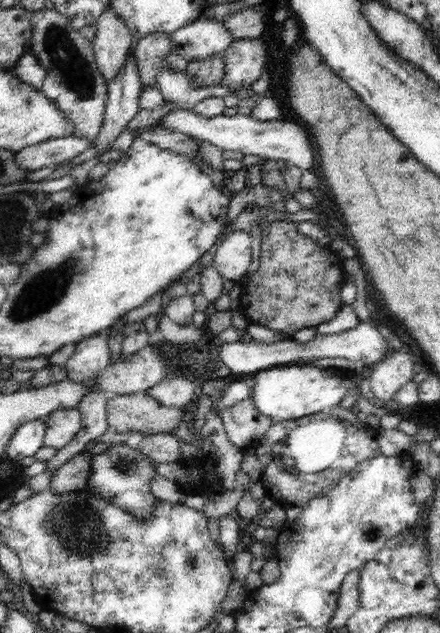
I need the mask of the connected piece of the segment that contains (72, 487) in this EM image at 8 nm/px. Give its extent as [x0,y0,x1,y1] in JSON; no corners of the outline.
[48,453,94,494]

